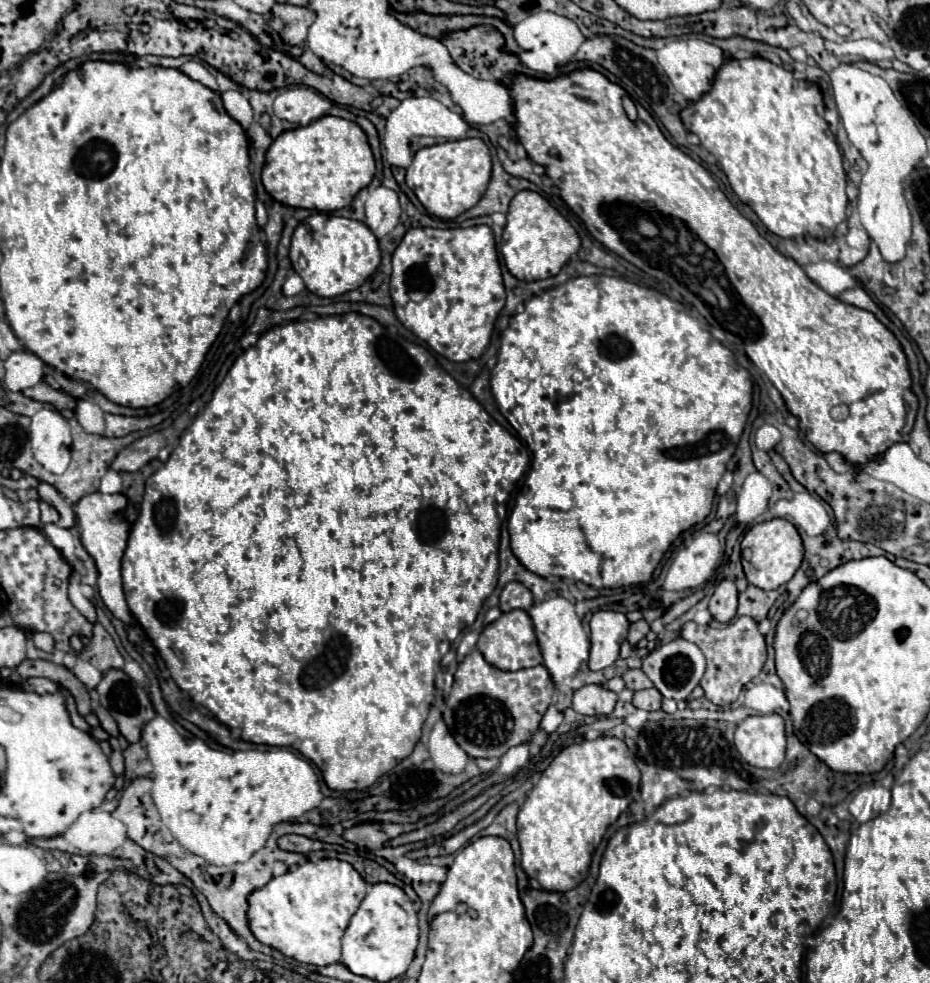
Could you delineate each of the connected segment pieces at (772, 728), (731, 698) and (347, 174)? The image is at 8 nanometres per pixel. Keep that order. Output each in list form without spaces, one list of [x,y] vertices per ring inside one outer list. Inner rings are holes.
[[[779,714],[749,716],[735,728],[735,748],[757,768],[777,768],[785,760],[785,722]]]
[[[739,616],[737,620],[733,620],[731,624],[719,630],[711,626],[699,626],[695,622],[687,622],[681,628],[681,636],[701,648],[707,660],[707,670],[701,678],[701,688],[705,690],[705,698],[717,706],[729,706],[731,702],[735,702],[741,688],[761,672],[767,660],[765,638],[757,630],[757,622],[751,616]]]
[[[323,116],[307,126],[293,128],[283,132],[267,150],[267,162],[265,172],[261,178],[265,178],[265,190],[281,204],[289,208],[307,208],[317,212],[335,212],[341,208],[347,208],[355,194],[365,188],[375,176],[375,160],[373,152],[369,148],[365,132],[349,120],[335,118],[335,116]]]

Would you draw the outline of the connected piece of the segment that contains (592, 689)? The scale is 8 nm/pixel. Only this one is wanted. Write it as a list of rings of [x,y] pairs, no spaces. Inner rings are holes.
[[[589,684],[573,694],[573,710],[585,716],[609,716],[617,704],[617,694],[605,686]]]

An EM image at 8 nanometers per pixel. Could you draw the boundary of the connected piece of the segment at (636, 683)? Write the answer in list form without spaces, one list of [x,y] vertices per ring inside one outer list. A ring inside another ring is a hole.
[[[627,670],[623,674],[623,680],[625,680],[625,686],[633,692],[643,690],[643,688],[653,688],[653,682],[641,670]]]

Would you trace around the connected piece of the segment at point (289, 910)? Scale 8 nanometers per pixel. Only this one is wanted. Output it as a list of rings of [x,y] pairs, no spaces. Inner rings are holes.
[[[329,858],[305,862],[281,876],[273,876],[269,884],[249,894],[249,928],[261,944],[297,962],[329,966],[341,960],[341,936],[365,894],[367,882],[349,862]]]

